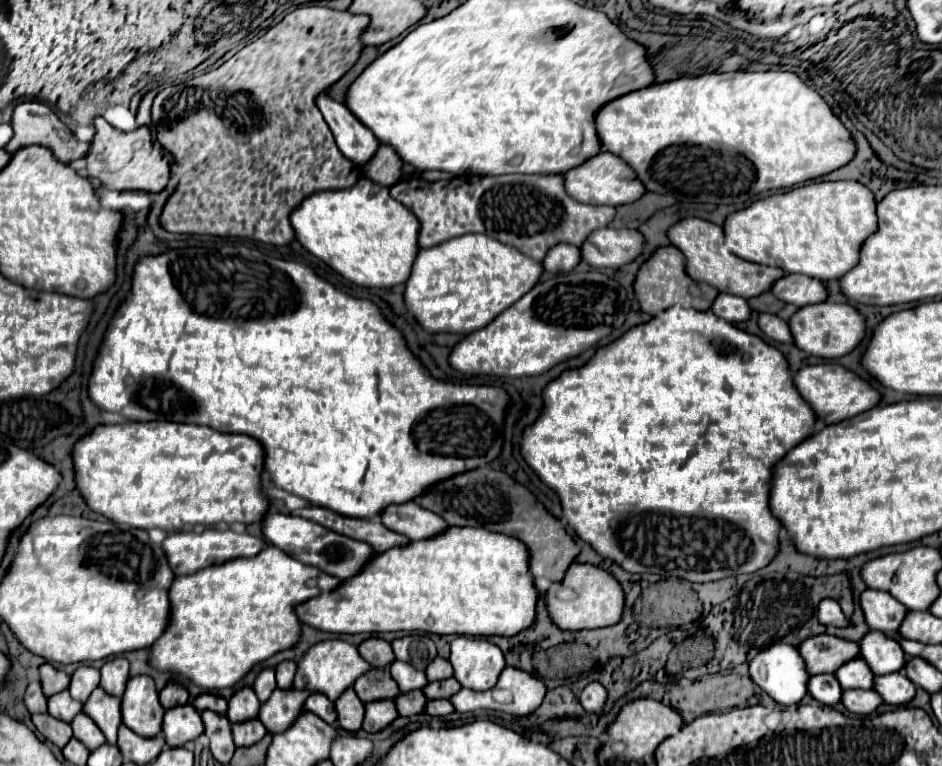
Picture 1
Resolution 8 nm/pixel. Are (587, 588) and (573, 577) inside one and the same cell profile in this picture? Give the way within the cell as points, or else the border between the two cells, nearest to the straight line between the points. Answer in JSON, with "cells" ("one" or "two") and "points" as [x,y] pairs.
{"cells":"one","points":[[578,587]]}

